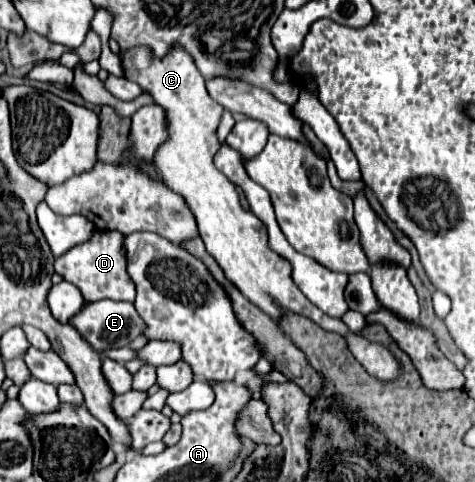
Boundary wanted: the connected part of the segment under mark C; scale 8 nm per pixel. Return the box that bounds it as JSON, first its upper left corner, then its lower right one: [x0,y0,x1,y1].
[122,45,402,381]

